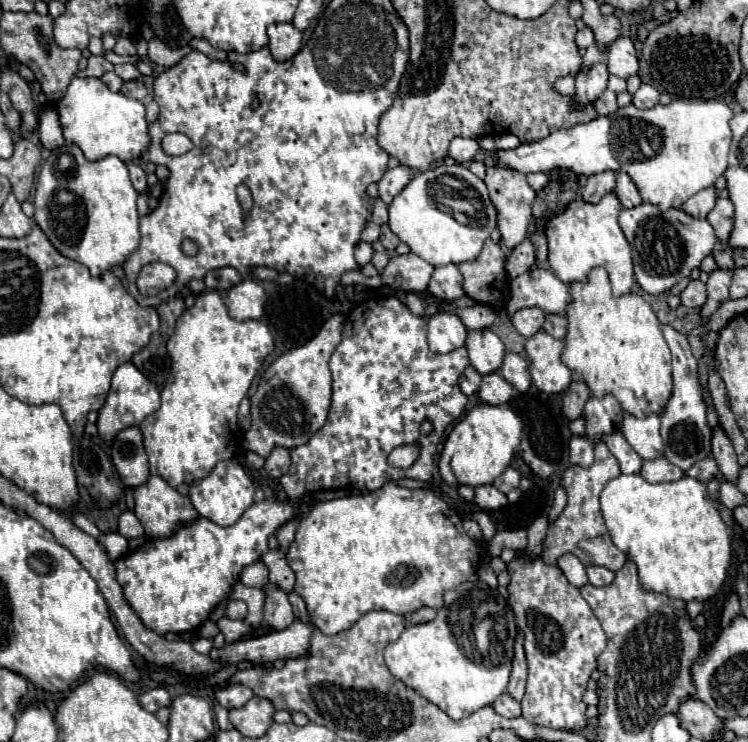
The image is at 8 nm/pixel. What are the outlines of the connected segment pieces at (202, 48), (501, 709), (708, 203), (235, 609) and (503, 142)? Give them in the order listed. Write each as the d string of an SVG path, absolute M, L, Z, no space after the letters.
M192 39L190 41L190 47L208 55L208 57L214 57L214 59L224 59L226 57L226 51L220 51L220 49L214 49L206 39Z
M504 693L496 699L496 713L500 713L502 717L520 717L520 703Z
M708 187L708 189L702 189L700 193L692 195L692 197L682 205L682 209L684 209L688 215L696 217L696 219L704 219L704 217L714 209L716 199L718 199L718 195L716 195L714 187Z
M230 601L226 607L226 617L228 619L246 619L248 615L248 605L244 601Z
M498 135L496 137L496 149L516 149L520 145L516 135Z

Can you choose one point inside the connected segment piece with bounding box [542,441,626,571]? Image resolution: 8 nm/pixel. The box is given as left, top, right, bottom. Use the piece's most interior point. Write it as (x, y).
(580, 530)

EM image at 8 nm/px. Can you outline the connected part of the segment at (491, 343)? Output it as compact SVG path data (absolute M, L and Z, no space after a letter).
M490 329L468 331L466 349L468 349L470 365L480 375L488 375L500 369L504 357L504 345Z

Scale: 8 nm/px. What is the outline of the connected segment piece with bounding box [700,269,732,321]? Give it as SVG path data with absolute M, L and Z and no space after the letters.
M716 269L710 273L710 279L706 283L708 287L708 301L702 305L702 321L708 321L708 317L720 307L720 303L728 301L728 289L732 281L732 269Z

